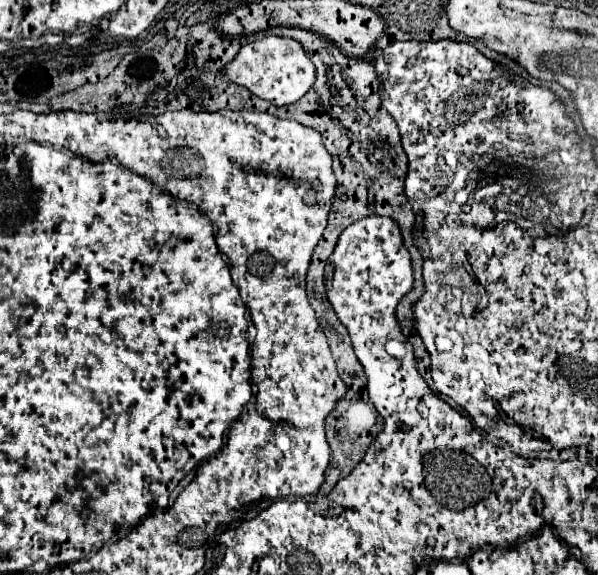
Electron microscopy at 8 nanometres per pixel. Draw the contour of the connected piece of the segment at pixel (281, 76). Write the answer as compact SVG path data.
M267 36L245 44L235 60L225 66L225 76L235 84L245 86L251 94L271 102L273 106L289 106L303 98L313 86L315 66L307 58L299 42L281 36Z

